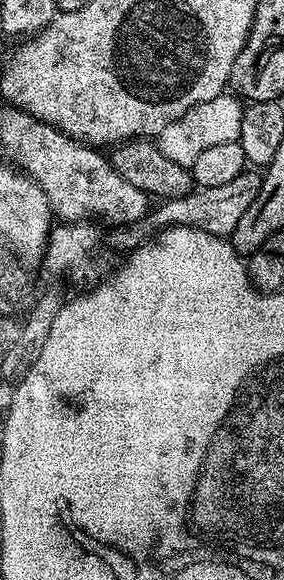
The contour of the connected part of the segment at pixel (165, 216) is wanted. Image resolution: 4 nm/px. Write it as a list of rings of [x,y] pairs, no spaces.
[[[247,169],[223,186],[210,188],[195,188],[186,196],[177,197],[174,200],[161,202],[156,209],[151,208],[144,216],[132,223],[111,226],[103,234],[103,246],[109,250],[129,253],[138,248],[142,243],[150,240],[160,232],[172,226],[194,226],[197,229],[208,231],[217,237],[228,237],[240,223],[241,216],[252,205],[262,186],[262,177],[259,172]]]

